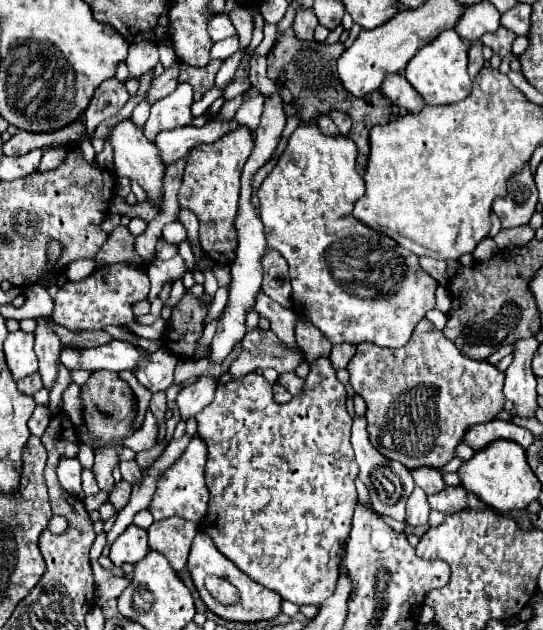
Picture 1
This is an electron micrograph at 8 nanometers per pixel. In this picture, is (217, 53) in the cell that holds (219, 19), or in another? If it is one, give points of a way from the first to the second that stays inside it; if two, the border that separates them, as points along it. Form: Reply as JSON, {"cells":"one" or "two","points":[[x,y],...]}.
{"cells":"two","points":[[215,43],[219,42],[220,40],[227,40],[228,38],[237,35]]}

